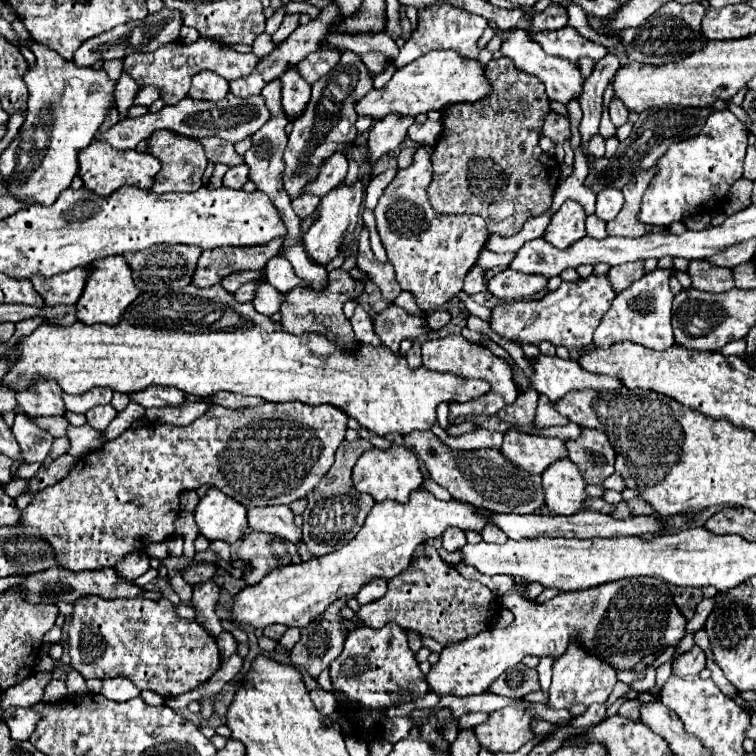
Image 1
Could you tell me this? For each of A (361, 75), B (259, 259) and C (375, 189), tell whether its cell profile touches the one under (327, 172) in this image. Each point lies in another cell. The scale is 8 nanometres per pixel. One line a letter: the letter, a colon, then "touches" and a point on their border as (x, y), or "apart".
A: touches (317, 166)
B: apart
C: apart

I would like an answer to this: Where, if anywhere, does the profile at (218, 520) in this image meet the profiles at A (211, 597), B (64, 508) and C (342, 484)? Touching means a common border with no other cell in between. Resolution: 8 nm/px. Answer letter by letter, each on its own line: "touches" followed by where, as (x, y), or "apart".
A: apart
B: touches (229, 496)
C: apart

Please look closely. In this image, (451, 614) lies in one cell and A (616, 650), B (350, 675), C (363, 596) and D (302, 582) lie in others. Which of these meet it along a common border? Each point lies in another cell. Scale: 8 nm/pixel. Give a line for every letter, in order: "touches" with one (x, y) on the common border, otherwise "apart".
A: touches (469, 636)
B: touches (384, 625)
C: touches (380, 597)
D: touches (399, 572)

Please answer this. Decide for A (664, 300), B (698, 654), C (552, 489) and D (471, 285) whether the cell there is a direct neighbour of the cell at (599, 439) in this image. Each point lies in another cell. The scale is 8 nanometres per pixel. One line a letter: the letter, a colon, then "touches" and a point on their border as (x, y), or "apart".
A: apart
B: apart
C: touches (578, 468)
D: apart

